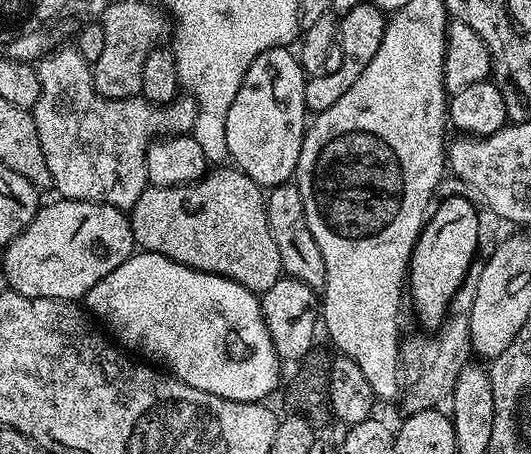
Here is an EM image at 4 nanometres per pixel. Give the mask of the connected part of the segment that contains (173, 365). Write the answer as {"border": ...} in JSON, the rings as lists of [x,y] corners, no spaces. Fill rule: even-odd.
{"border":[[[140,250],[122,262],[122,266],[110,270],[106,278],[88,291],[86,308],[111,333],[117,345],[133,353],[144,351],[149,361],[159,362],[171,375],[198,390],[206,390],[206,394],[218,394],[227,400],[250,404],[269,399],[267,396],[280,384],[282,367],[264,321],[260,301],[257,293],[238,282],[227,280],[225,276],[199,272],[157,252]]]}

